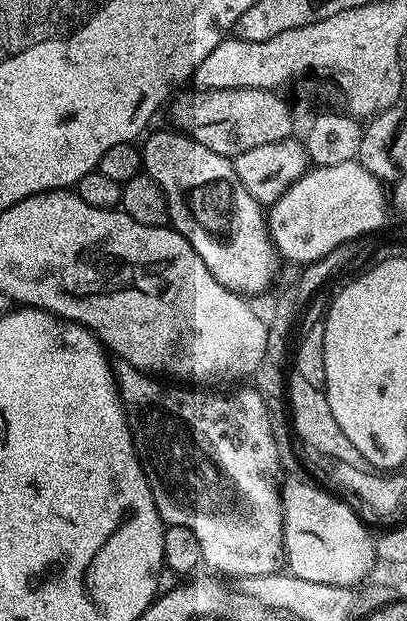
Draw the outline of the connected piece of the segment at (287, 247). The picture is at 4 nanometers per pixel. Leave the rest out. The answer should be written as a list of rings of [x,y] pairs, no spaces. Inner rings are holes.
[[[359,161],[346,162],[345,164],[333,164],[332,166],[316,166],[308,169],[303,178],[294,183],[270,207],[269,229],[271,240],[278,250],[280,259],[306,264],[324,258],[333,248],[337,248],[346,242],[354,243],[355,238],[362,234],[371,234],[379,230],[387,222],[387,202],[389,206],[389,194],[385,191],[384,183],[366,170]]]

